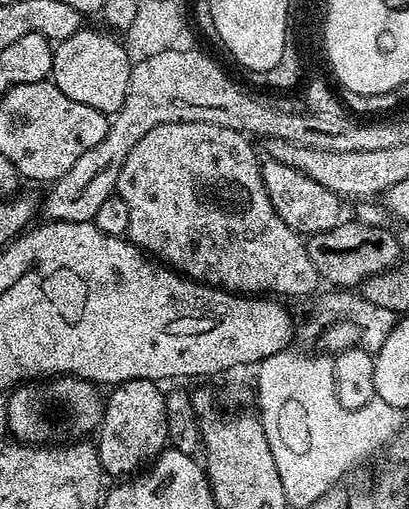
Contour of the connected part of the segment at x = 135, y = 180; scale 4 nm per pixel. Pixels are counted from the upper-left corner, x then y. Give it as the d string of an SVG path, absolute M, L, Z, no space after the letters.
M169 122L153 126L153 130L149 130L149 134L145 134L145 138L141 138L141 142L137 142L133 150L129 150L129 158L125 158L125 166L121 166L121 174L117 178L117 195L125 198L125 206L129 206L127 236L136 248L150 254L156 261L170 266L174 271L192 280L199 281L200 284L208 284L210 288L222 288L225 292L236 294L274 294L279 298L307 296L310 292L317 291L319 284L321 285L320 274L309 259L304 237L285 226L285 222L281 222L281 214L273 210L273 202L269 202L269 194L265 190L260 157L255 157L255 148L250 142L252 143L242 132L205 122Z

